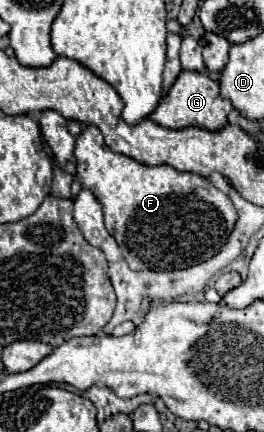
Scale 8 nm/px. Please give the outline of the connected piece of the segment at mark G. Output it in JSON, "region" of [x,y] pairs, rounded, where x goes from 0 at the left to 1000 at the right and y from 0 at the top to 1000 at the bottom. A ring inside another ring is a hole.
{"region":[[[701,162],[678,171],[678,181],[663,185],[640,218],[610,227],[595,255],[564,273],[625,296],[754,292],[754,296],[814,306],[814,301],[837,301],[860,292],[860,269],[875,255],[883,255],[875,236],[860,227],[837,227],[837,218],[830,218],[830,190],[799,185],[784,171]]]}

